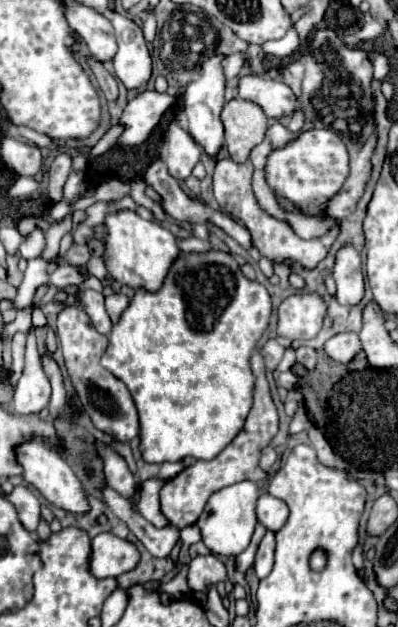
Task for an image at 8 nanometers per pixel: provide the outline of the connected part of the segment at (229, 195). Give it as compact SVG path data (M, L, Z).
M219 159L215 163L215 173L213 173L213 193L215 199L219 203L219 207L229 215L229 217L237 217L239 221L243 221L243 225L249 229L251 237L253 237L253 245L259 249L259 253L275 263L283 263L287 259L291 259L295 265L305 267L305 269L315 269L319 261L323 261L331 249L331 245L335 243L335 239L339 237L341 231L341 221L337 219L331 229L317 237L317 239L299 239L293 229L289 229L289 225L275 221L273 217L269 217L267 213L263 213L253 197L253 189L251 189L251 177L253 177L253 163L245 161L245 163L235 163L231 159Z

